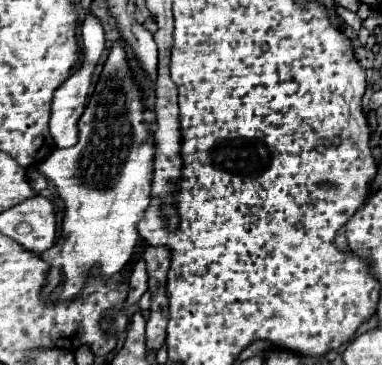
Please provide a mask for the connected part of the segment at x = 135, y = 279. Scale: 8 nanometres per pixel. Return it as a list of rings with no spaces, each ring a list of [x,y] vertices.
[[[140,258],[134,265],[131,280],[129,280],[129,294],[127,294],[127,306],[139,302],[141,294],[147,290],[148,276],[145,261]]]

